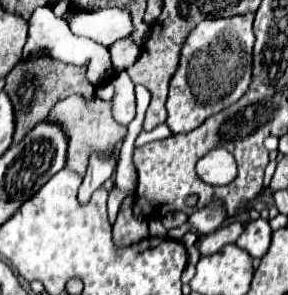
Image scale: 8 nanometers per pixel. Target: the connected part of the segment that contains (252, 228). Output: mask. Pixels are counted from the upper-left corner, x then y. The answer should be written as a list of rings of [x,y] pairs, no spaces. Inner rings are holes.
[[[258,218],[246,224],[244,232],[236,240],[236,246],[246,250],[252,258],[262,258],[270,248],[270,240],[272,240],[272,228],[268,220]]]

